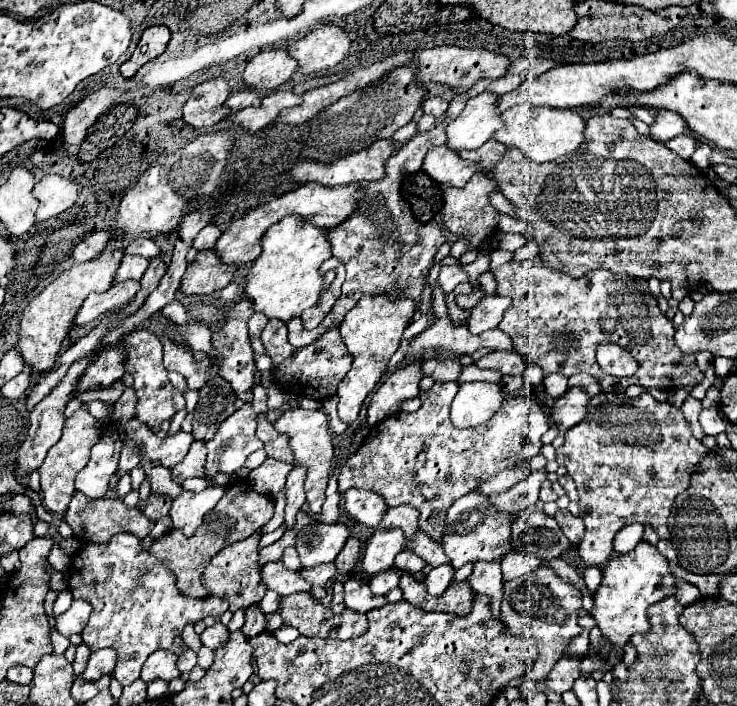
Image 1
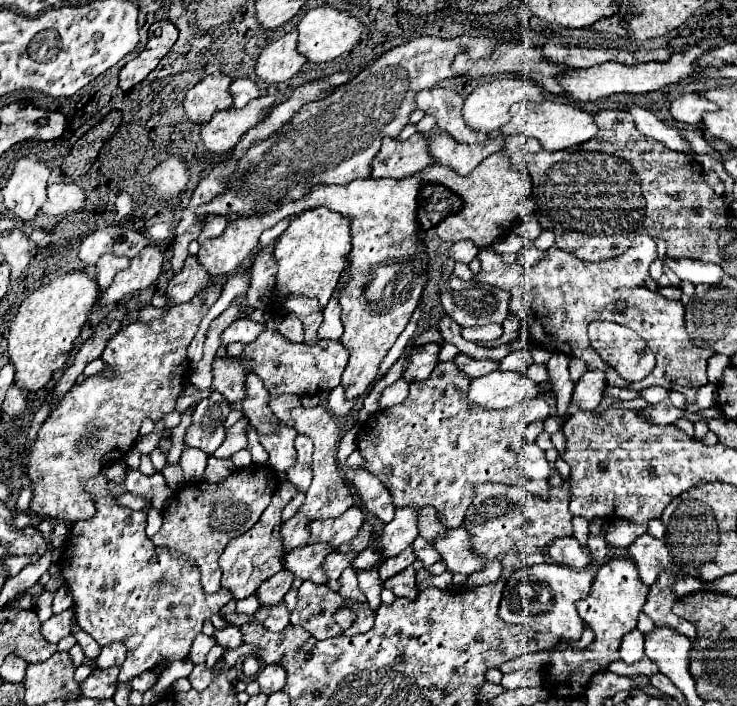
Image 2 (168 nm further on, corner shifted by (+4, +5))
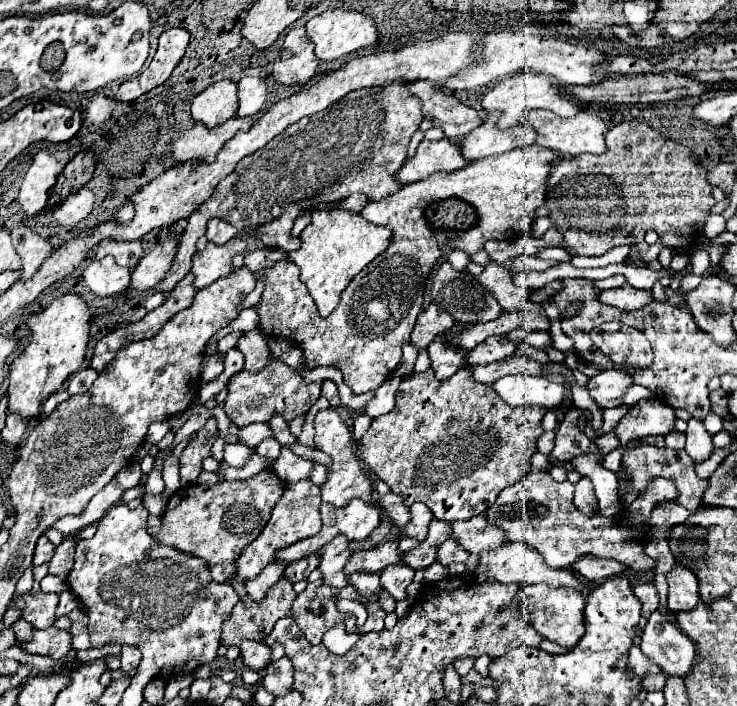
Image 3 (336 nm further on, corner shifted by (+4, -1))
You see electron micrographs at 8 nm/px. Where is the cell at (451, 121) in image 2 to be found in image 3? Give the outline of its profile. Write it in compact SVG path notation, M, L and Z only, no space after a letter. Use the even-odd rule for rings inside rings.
M415 81L410 92L422 100L422 114L430 118L450 142L460 142L462 136L482 124L482 116L474 108L462 104L454 94L436 90L428 81Z

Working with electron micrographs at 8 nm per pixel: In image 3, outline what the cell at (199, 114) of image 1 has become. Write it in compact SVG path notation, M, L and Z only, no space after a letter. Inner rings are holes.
M220 80L210 84L192 100L192 118L212 128L220 122L234 118L236 108L236 84L232 80Z

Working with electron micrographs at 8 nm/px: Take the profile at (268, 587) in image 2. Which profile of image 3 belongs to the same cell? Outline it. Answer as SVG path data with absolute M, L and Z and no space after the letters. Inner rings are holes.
M310 554L308 558L302 558L302 560L296 560L296 562L288 564L288 568L284 570L284 578L290 580L292 584L296 584L300 580L306 580L316 566L318 566L318 556Z

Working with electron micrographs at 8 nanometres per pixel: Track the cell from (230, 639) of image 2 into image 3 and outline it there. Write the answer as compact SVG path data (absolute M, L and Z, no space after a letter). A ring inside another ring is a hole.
M242 640L240 656L244 658L244 664L252 670L262 670L270 664L270 648L256 640Z

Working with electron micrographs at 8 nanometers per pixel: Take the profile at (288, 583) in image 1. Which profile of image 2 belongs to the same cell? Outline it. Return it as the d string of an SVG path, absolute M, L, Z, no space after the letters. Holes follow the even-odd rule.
M320 542L296 548L290 554L286 554L284 568L290 570L296 578L302 578L302 580L310 578L314 584L324 584L326 572L322 564L330 552L332 552L330 546L320 544Z

